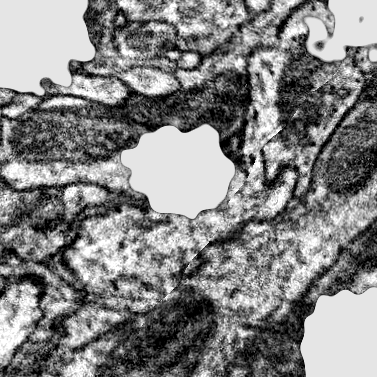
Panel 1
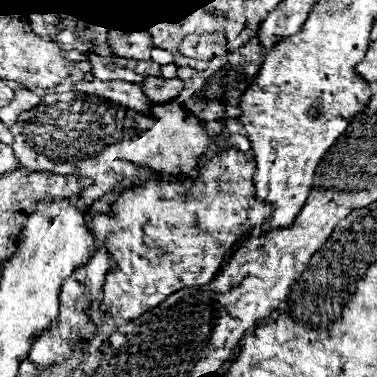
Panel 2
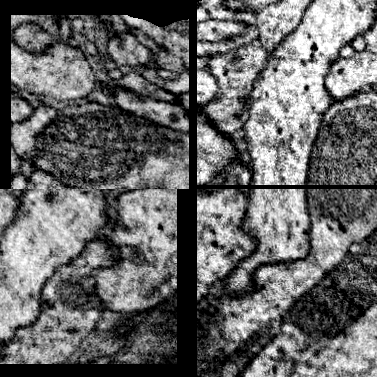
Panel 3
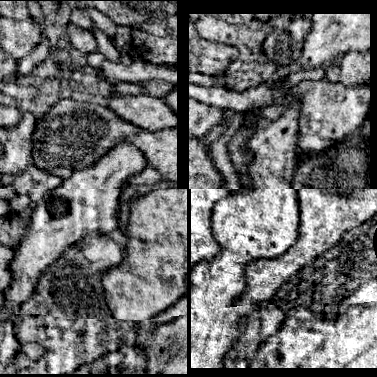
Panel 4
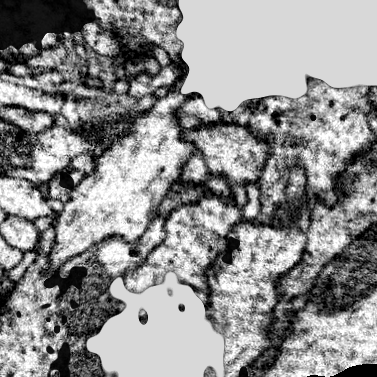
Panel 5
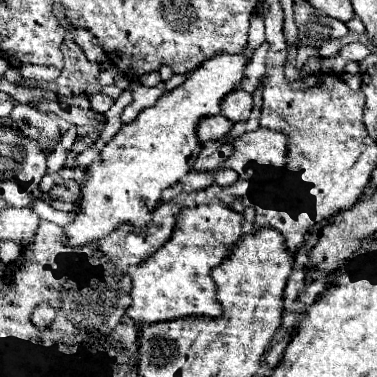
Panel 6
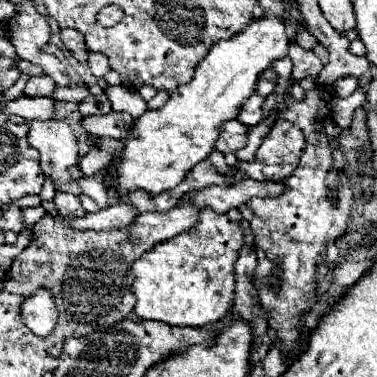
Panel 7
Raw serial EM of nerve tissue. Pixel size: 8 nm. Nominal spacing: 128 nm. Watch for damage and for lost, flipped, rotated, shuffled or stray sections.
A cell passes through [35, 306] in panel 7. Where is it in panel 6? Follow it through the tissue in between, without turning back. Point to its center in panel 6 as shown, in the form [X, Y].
[44, 316]

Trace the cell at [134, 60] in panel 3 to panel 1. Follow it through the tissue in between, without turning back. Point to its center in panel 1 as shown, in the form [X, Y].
[138, 41]

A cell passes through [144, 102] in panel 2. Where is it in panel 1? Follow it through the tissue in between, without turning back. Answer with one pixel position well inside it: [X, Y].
[107, 91]

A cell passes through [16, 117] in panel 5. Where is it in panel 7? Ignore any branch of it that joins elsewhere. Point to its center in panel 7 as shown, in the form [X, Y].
[55, 139]

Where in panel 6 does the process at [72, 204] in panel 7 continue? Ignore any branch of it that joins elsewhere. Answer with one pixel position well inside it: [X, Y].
[70, 192]

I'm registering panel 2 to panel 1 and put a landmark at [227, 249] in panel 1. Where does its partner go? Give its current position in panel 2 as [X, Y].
[229, 255]

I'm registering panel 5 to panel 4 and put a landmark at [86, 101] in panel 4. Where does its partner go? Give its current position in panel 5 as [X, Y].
[115, 95]

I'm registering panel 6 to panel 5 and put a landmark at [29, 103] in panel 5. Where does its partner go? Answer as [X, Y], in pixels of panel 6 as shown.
[29, 105]

